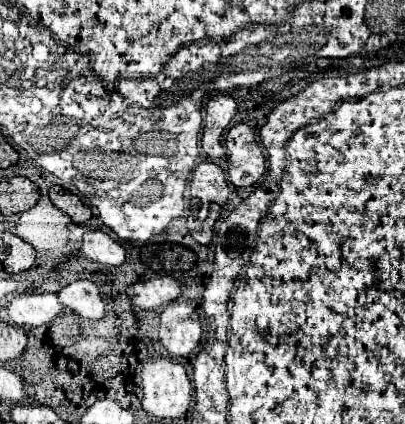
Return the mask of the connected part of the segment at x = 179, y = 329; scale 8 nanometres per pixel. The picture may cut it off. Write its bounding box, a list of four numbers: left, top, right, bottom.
[159,303,201,357]

